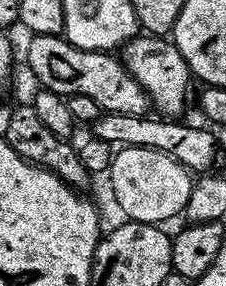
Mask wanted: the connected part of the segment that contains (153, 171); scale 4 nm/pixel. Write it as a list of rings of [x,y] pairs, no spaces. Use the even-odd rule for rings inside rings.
[[[124,147],[113,152],[110,162],[108,178],[110,177],[110,191],[118,202],[118,207],[123,211],[127,220],[136,223],[165,224],[165,219],[173,215],[181,216],[188,205],[190,185],[192,182],[191,172],[184,165],[177,163],[172,157],[168,157],[163,151],[157,151],[151,147]]]

